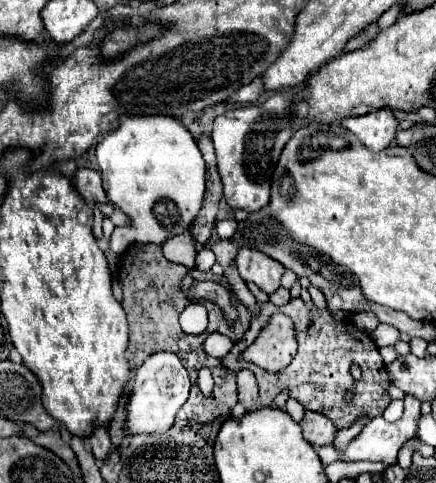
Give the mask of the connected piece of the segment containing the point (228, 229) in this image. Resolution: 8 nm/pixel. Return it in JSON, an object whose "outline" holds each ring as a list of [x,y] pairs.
{"outline":[[[235,219],[223,220],[215,224],[215,232],[219,238],[229,238],[233,232],[236,232],[237,221]]]}

